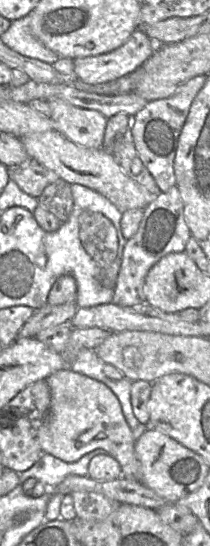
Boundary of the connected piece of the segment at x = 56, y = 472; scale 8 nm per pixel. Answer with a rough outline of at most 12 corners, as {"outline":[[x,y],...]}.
{"outline":[[95,449],[76,462],[43,453],[19,473],[19,485],[35,478],[53,489],[68,475],[87,476]]}

